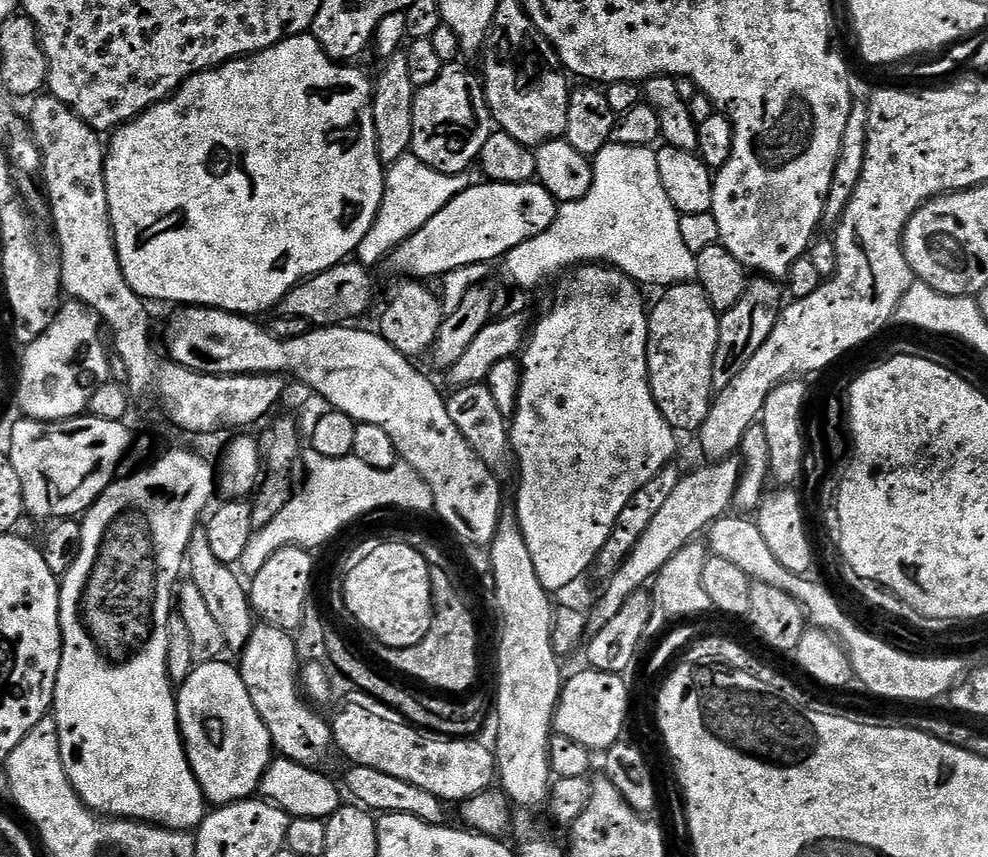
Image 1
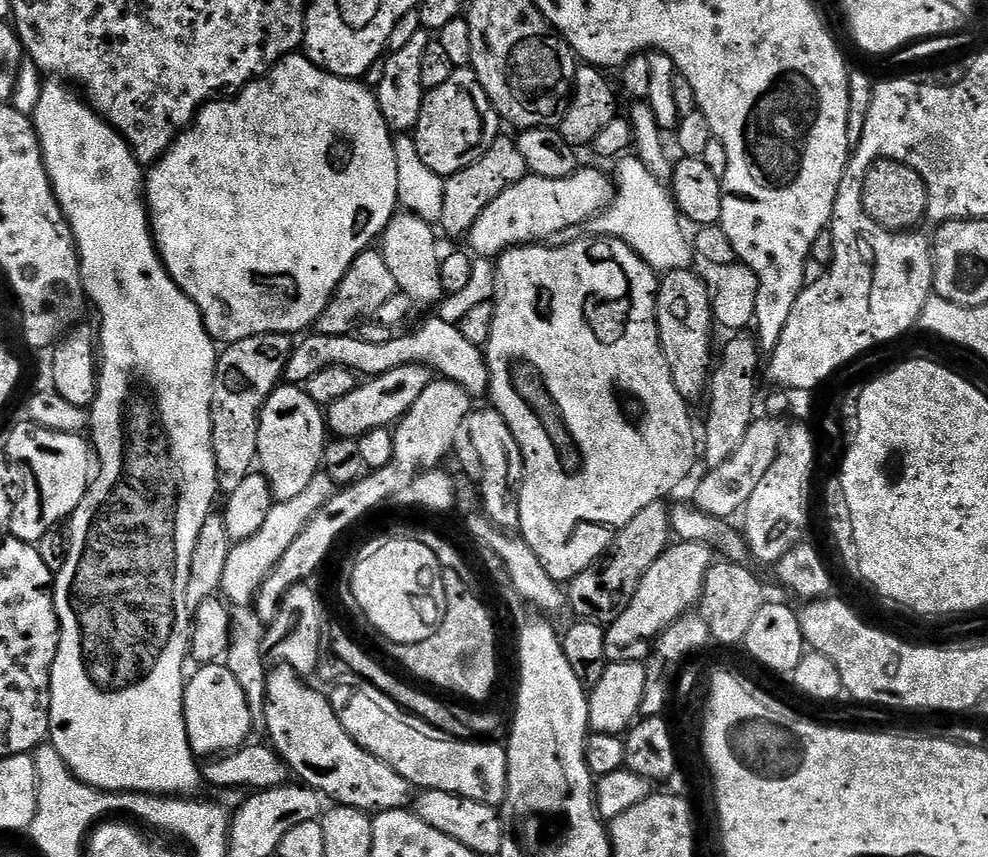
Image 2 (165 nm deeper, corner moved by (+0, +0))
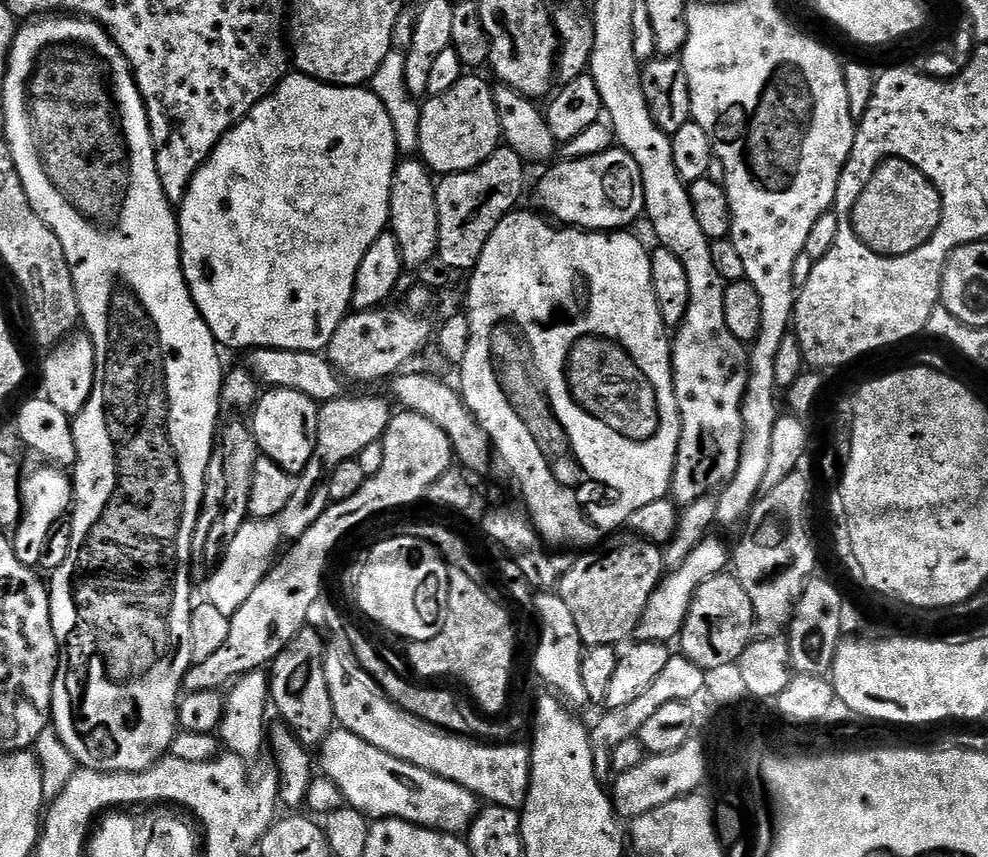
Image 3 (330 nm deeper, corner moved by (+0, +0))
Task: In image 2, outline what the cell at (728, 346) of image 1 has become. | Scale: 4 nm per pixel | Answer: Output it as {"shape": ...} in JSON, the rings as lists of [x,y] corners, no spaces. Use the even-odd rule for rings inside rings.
{"shape":[[[736,334],[731,337],[732,341],[724,348],[724,353],[719,353],[714,364],[714,371],[710,377],[710,391],[707,393],[708,400],[708,421],[702,428],[702,460],[708,468],[722,466],[734,454],[742,440],[746,438],[746,432],[750,430],[752,421],[758,412],[758,398],[756,402],[756,374],[762,370],[762,349],[752,334]]]}

